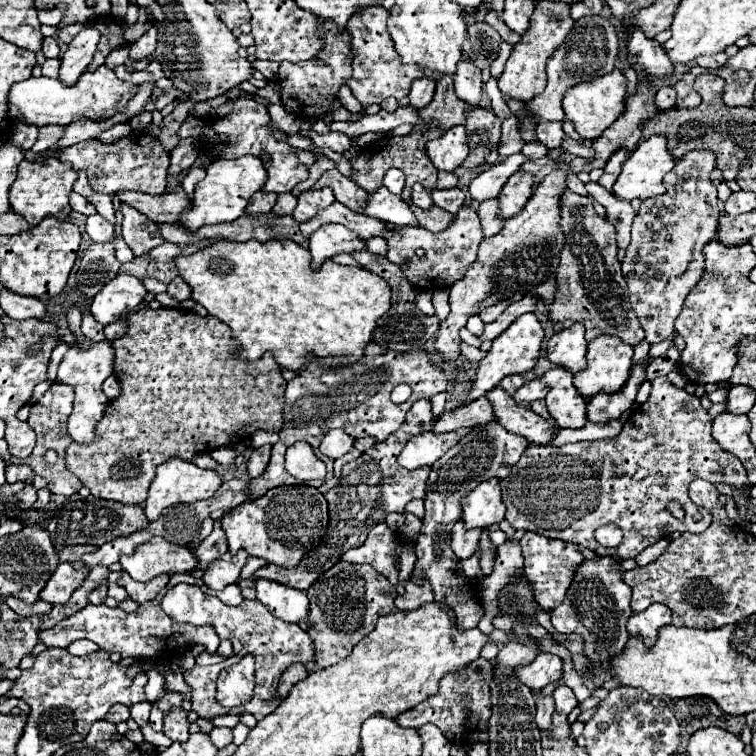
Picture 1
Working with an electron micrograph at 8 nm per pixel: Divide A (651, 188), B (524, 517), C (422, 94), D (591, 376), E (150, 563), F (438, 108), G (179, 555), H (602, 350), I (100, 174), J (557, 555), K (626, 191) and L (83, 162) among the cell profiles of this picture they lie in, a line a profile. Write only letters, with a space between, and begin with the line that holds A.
A K
B
C
D H
E G
F
I L
J

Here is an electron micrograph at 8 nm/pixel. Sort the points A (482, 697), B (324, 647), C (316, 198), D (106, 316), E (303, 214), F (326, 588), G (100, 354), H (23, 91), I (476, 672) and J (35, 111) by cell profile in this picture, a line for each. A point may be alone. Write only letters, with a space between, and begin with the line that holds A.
A I
B F
C E
D
G
H J

